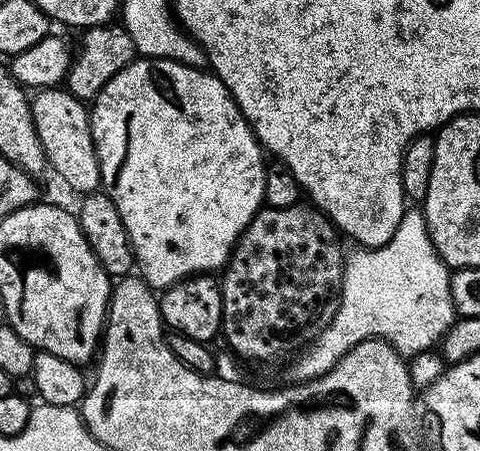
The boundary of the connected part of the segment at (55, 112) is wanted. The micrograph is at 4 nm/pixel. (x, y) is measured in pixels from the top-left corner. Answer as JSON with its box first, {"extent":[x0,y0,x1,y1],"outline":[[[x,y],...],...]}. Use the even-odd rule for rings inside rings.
{"extent":[31,86,101,197],"outline":[[[55,86],[38,90],[32,96],[31,106],[35,133],[39,133],[43,153],[47,153],[47,161],[55,173],[60,173],[71,184],[71,189],[78,191],[82,197],[96,192],[101,187],[101,166],[97,160],[97,147],[93,143],[86,104],[67,89]]]}

